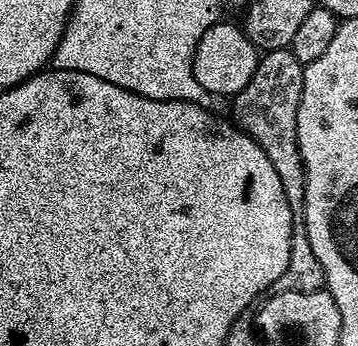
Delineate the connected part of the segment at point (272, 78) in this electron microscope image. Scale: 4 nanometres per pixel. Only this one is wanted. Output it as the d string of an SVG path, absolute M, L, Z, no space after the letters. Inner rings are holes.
M292 48L270 49L260 54L251 81L231 101L232 120L237 128L242 129L263 149L267 159L271 159L275 175L279 175L279 183L283 183L285 198L293 216L291 257L287 263L287 271L283 271L283 275L275 279L273 293L315 293L325 289L325 272L323 267L319 267L319 259L315 259L315 251L311 251L311 239L307 239L305 226L305 162L299 155L297 142L297 116L299 99L303 99L304 74L305 66L299 63L299 59L295 59Z

